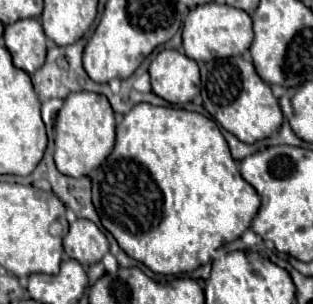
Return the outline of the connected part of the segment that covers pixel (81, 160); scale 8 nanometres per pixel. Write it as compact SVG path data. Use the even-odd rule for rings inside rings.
M71 93L55 123L55 153L54 162L63 175L83 177L97 169L113 151L115 145L115 117L113 109L105 95L99 93Z

